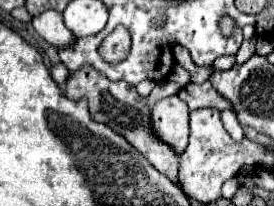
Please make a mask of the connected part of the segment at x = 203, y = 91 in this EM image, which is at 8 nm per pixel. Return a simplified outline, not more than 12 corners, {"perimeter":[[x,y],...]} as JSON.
{"perimeter":[[209,82],[187,84],[177,96],[189,110],[233,110]]}

